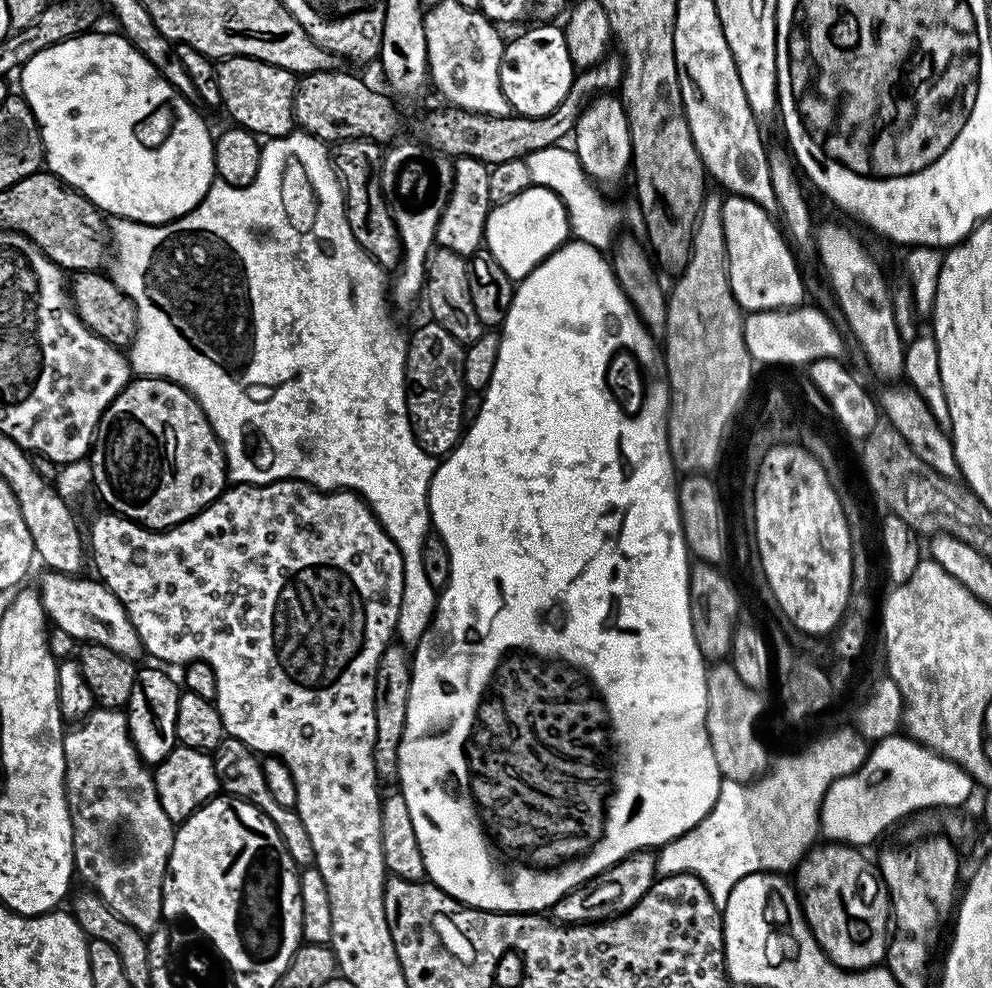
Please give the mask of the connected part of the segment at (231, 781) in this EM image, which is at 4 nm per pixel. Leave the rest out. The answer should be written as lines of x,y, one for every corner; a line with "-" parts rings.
225,738
216,748
214,759
221,789
227,795
249,800
251,804
255,804
257,808
264,811
266,818
270,818
270,822
274,822
274,826
290,854
293,865
311,865
315,861
316,855
314,854
314,846
310,846
310,834
306,834
306,826
302,826
302,818
295,810
286,806
278,806
278,802
274,802
274,798
268,793
261,757
240,740

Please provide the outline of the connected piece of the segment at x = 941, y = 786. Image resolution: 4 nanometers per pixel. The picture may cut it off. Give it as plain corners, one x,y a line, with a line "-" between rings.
895,734
879,741
868,760
856,771
837,779
828,788
820,804
820,827
822,836
829,843
844,846
864,846
872,843
895,820
903,821
907,812
915,808
956,808
972,796
974,781
966,769
960,768
952,760
941,756
913,740
908,734

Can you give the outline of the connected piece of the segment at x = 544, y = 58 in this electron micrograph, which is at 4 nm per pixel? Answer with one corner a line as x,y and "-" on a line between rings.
552,22
541,23
541,28
532,28
521,34
517,40
509,39
504,49
504,57
500,63
500,88
504,92
507,107
521,117
535,118
551,115
566,98
574,77
574,65
570,58
570,50
566,50
566,38
563,27

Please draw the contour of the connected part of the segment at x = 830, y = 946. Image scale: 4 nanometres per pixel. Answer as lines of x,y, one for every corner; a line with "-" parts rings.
844,846
826,848
824,864
799,865
798,895
804,921
824,955
837,969
848,972
872,970
875,964
883,965
889,955
888,936
876,929
874,921
868,920
872,916
872,908
860,897
864,860
860,856
848,857
849,849

